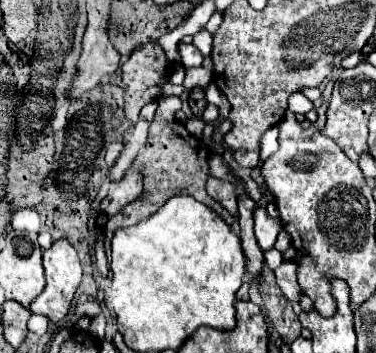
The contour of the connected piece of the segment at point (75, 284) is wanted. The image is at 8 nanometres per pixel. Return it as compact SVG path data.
M59 239L55 241L49 249L43 251L43 267L45 267L45 277L47 277L47 285L43 289L41 295L37 295L31 303L31 311L45 315L47 319L51 319L53 323L61 321L71 307L71 301L79 289L81 283L81 263L77 257L77 251L73 249L73 245L67 239Z

